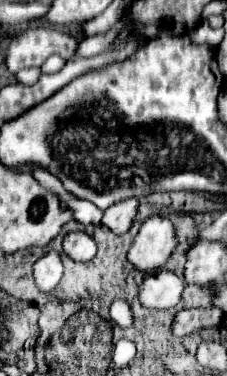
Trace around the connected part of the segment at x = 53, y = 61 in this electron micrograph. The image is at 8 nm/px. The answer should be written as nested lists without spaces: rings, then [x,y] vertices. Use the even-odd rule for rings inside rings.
[[[50,56],[50,58],[42,64],[42,72],[44,72],[44,74],[54,74],[54,72],[62,70],[64,64],[66,64],[64,58],[60,58],[60,56]]]

